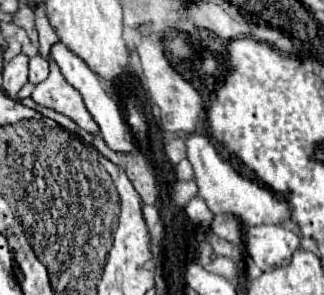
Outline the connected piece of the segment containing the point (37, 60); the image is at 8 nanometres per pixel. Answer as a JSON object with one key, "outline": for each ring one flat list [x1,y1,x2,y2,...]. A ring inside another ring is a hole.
{"outline":[[42,56,30,58,30,74,28,74,28,82,40,84,46,76,48,76,48,62,46,62]]}

